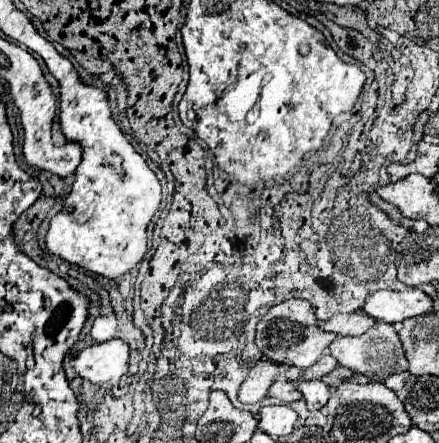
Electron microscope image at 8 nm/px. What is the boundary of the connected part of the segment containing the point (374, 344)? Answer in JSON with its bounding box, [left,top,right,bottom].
[330,323,408,381]

